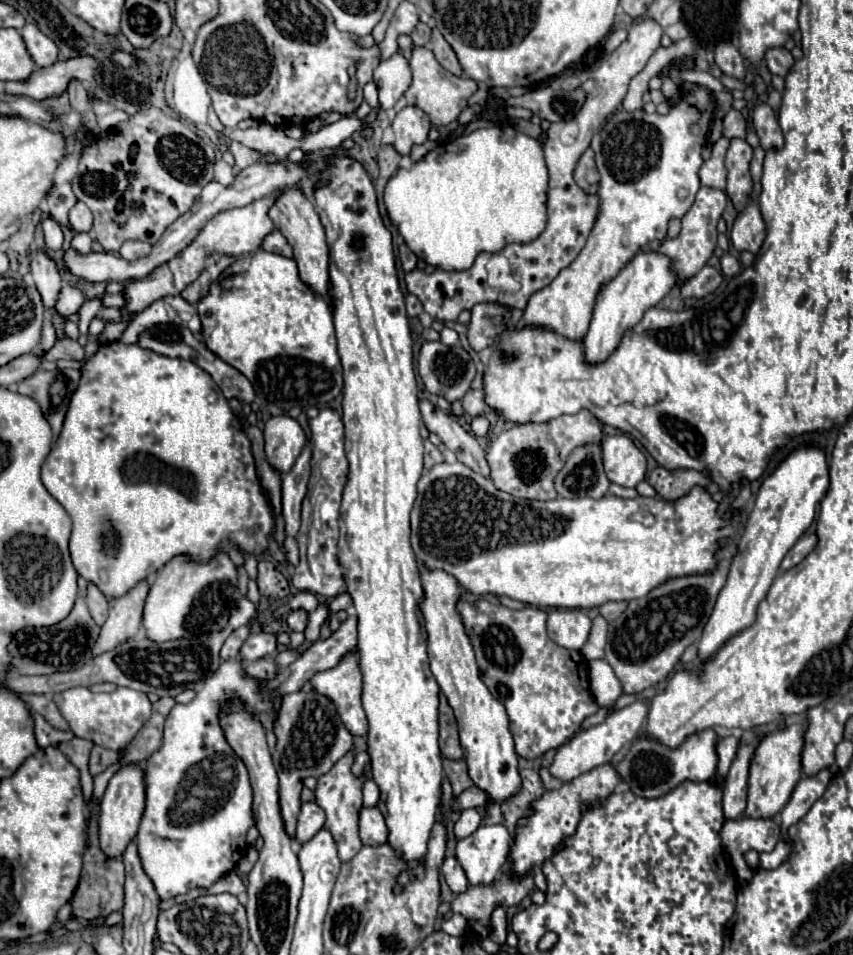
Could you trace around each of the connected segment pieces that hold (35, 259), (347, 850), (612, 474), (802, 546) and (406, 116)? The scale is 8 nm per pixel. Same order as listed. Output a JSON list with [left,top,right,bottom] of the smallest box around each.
[[30,251,66,339],[314,753,364,861],[602,435,646,487],[780,533,816,573],[392,105,430,155]]

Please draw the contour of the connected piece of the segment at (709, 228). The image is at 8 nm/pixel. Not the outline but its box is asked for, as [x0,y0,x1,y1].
[656,187,726,285]

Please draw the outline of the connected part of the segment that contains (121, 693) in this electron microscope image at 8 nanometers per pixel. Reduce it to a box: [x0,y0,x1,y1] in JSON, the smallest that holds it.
[52,687,152,751]

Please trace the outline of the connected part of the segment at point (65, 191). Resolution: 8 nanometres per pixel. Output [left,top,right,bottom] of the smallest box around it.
[46,183,78,229]

